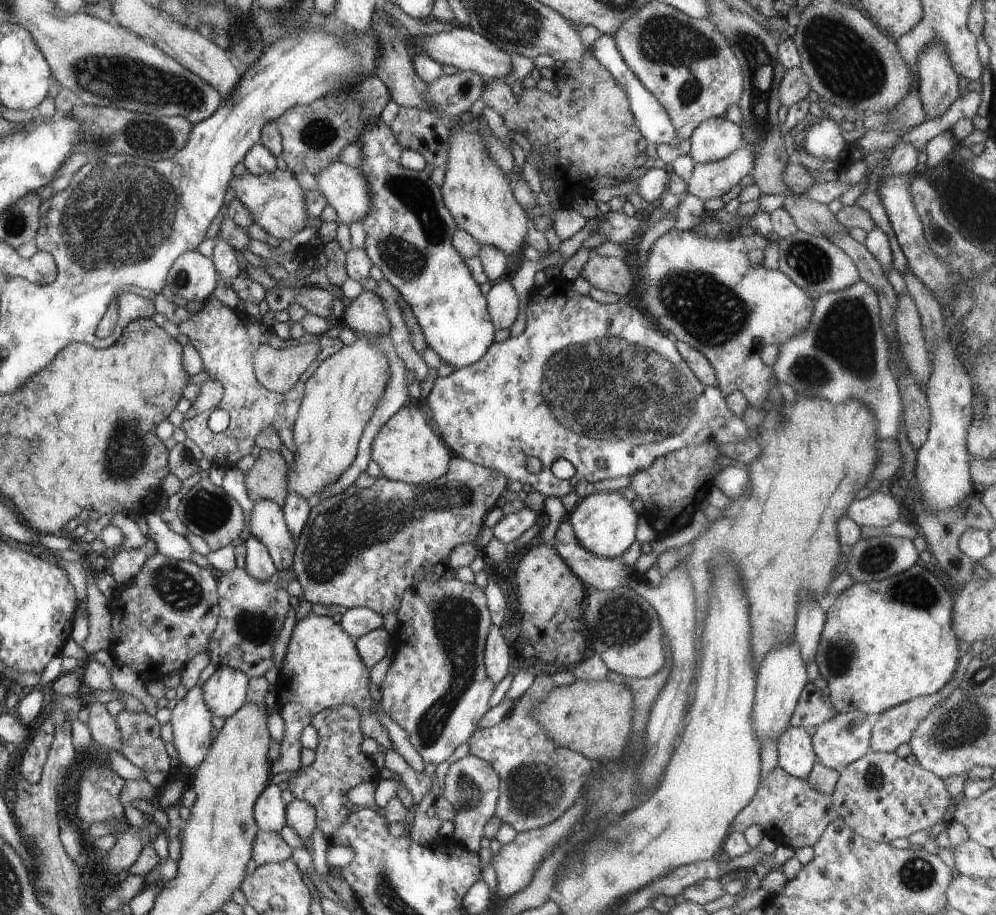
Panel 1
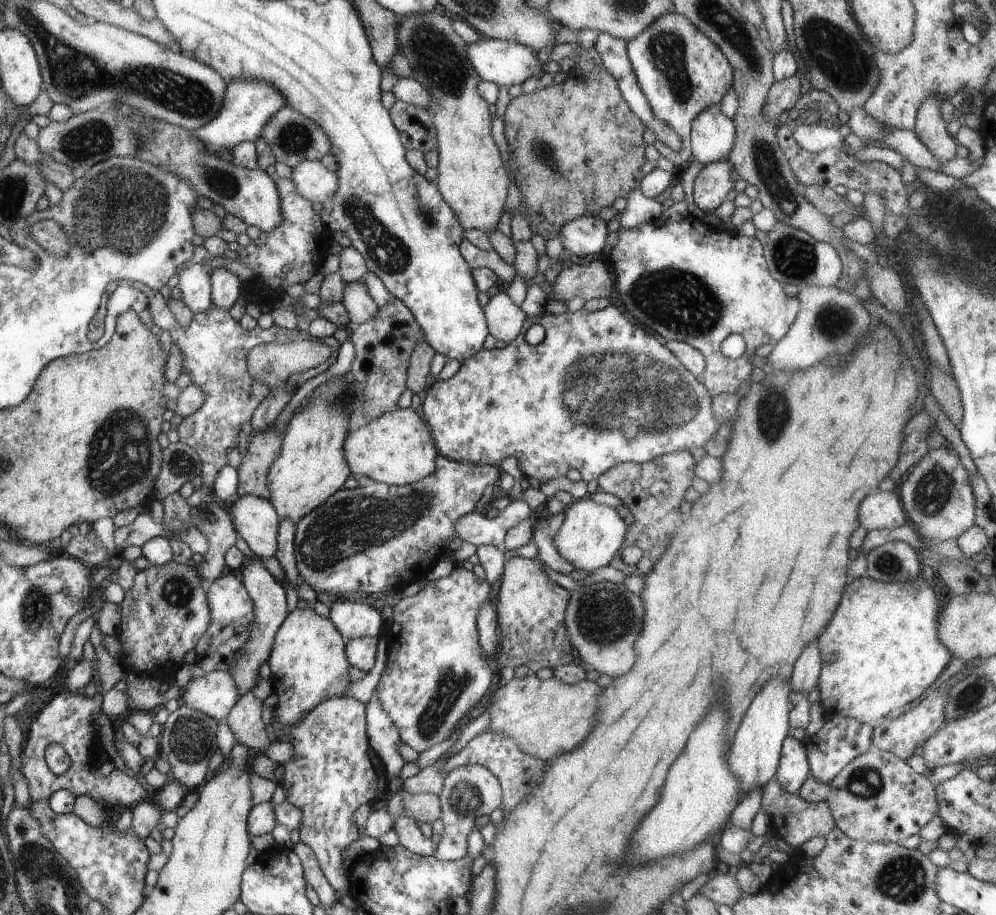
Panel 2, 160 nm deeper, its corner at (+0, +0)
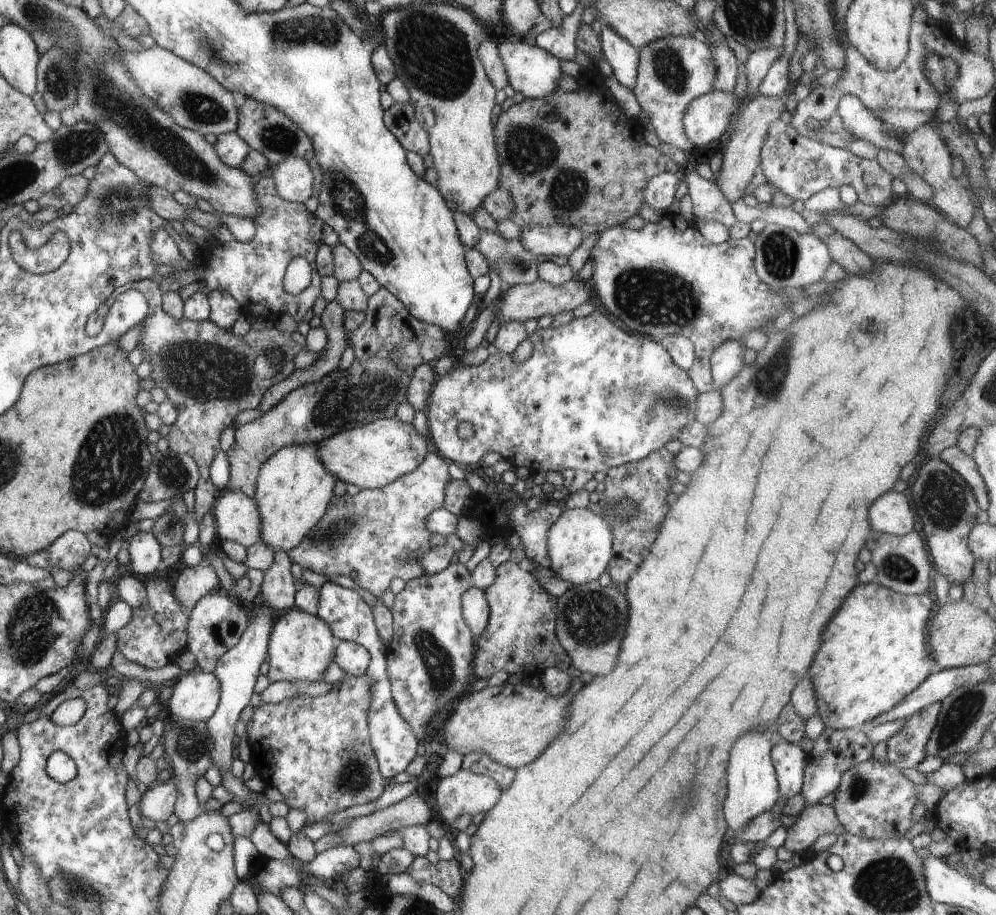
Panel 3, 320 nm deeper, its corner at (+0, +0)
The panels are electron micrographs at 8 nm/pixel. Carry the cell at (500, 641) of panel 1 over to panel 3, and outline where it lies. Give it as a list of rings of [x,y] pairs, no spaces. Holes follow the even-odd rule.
[[[472,586],[462,594],[461,601],[462,616],[472,634],[477,638],[486,628],[490,616],[490,607],[485,591]]]

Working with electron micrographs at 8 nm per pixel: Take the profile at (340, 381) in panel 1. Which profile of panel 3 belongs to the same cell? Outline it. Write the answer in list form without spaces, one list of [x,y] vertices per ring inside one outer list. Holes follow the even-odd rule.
[[[314,442],[285,446],[261,466],[253,499],[259,512],[260,539],[274,551],[288,552],[296,549],[325,516],[335,496],[333,488],[338,479],[317,459],[317,446]]]

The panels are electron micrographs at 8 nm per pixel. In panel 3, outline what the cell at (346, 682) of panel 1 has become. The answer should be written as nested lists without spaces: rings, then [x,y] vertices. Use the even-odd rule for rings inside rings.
[[[296,608],[280,613],[269,634],[268,678],[271,681],[321,681],[326,668],[336,656],[337,645],[340,642],[341,640],[333,633],[329,623],[317,614],[308,614],[306,611]]]

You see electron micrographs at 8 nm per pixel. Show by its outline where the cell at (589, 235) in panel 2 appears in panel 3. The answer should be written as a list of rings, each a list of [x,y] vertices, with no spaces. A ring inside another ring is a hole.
[[[526,225],[520,229],[519,242],[534,257],[570,256],[584,240],[583,232],[576,227]]]

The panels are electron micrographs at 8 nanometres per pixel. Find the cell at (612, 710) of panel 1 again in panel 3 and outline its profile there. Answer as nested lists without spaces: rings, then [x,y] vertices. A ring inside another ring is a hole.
[[[528,680],[517,685],[506,682],[494,689],[486,687],[479,692],[464,695],[458,700],[454,712],[448,715],[442,726],[443,742],[450,751],[459,752],[462,756],[479,752],[499,765],[517,769],[532,762],[560,734],[562,718],[566,714],[566,706],[570,704],[571,698],[569,692],[559,697],[550,696],[543,691],[543,688],[535,687]]]

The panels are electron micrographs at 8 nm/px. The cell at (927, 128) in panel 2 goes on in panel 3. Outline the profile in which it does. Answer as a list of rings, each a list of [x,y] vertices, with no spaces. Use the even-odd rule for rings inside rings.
[[[934,122],[921,124],[912,133],[908,134],[901,155],[912,172],[918,174],[935,190],[931,205],[939,210],[951,223],[957,224],[960,228],[967,229],[972,223],[975,215],[975,204],[971,192],[963,186],[961,181],[952,177],[953,156],[948,147],[944,144]]]

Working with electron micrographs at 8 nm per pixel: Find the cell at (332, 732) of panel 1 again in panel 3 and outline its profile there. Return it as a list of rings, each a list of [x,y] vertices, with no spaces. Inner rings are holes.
[[[361,674],[359,677],[352,675],[345,675],[340,681],[334,682],[332,688],[319,697],[312,697],[311,695],[300,695],[294,698],[283,700],[279,703],[260,703],[253,709],[252,718],[247,724],[247,734],[249,738],[249,745],[253,755],[247,761],[256,768],[258,776],[265,782],[266,785],[276,787],[284,798],[286,798],[287,805],[291,808],[299,808],[305,810],[307,815],[306,825],[323,821],[328,814],[334,814],[348,808],[349,806],[356,806],[357,804],[364,804],[372,802],[378,798],[385,789],[388,781],[382,776],[379,771],[379,764],[371,742],[370,732],[370,710],[371,701],[373,700],[373,678],[368,674]]]

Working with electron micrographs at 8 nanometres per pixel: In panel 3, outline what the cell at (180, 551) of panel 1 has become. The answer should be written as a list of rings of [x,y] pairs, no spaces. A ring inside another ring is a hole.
[[[138,531],[126,542],[132,570],[129,574],[143,579],[162,568],[162,545],[152,533]]]

